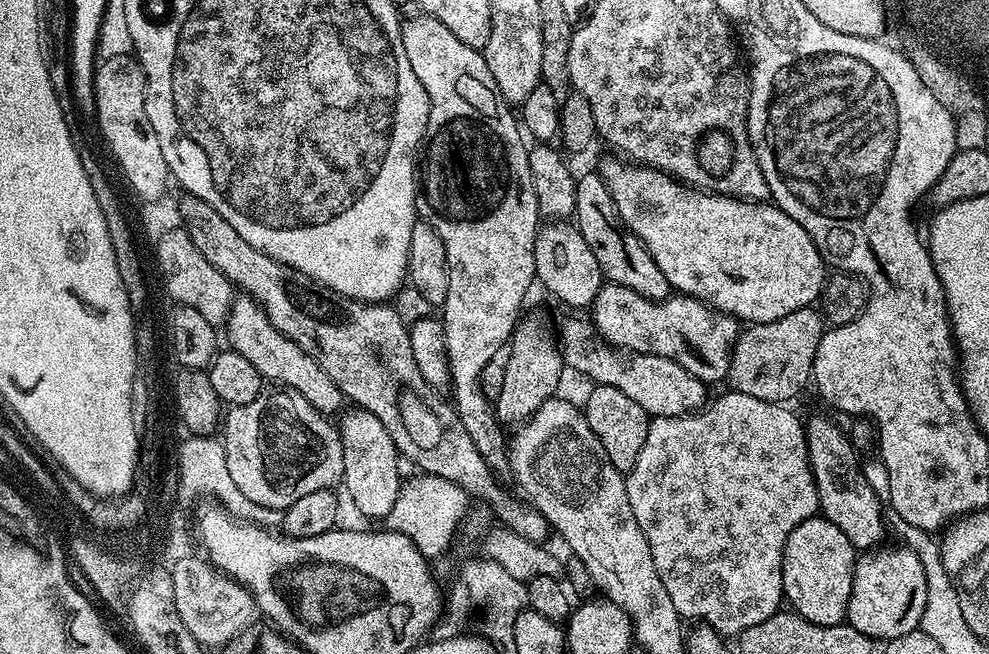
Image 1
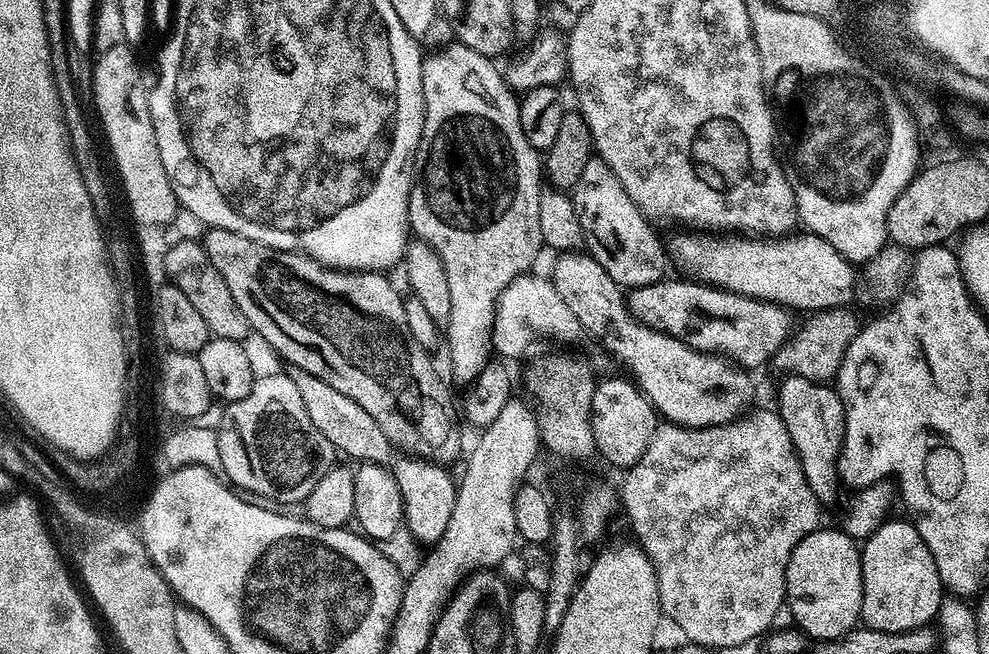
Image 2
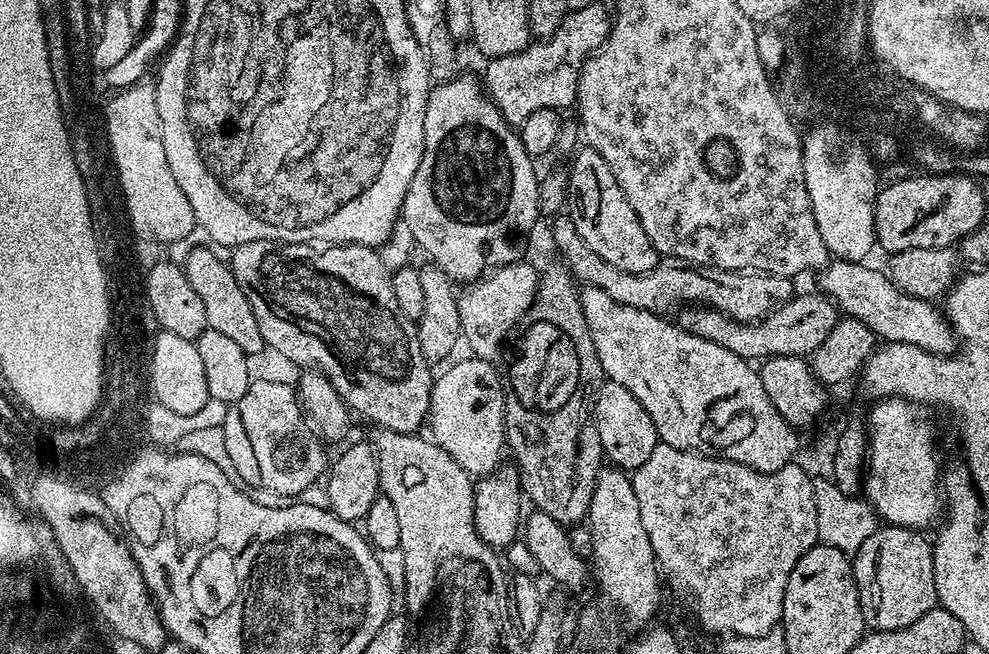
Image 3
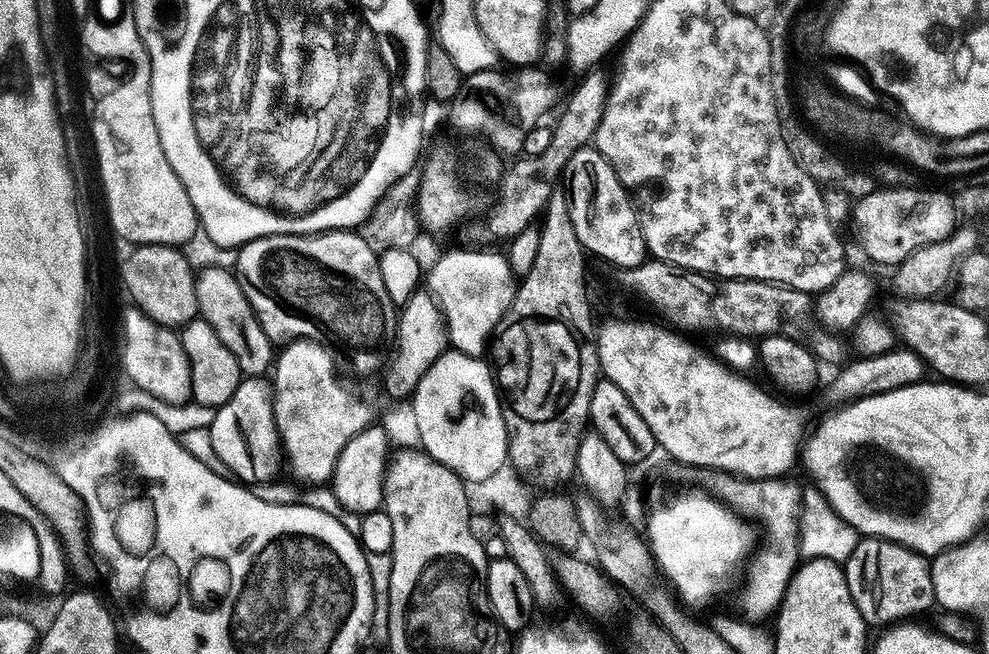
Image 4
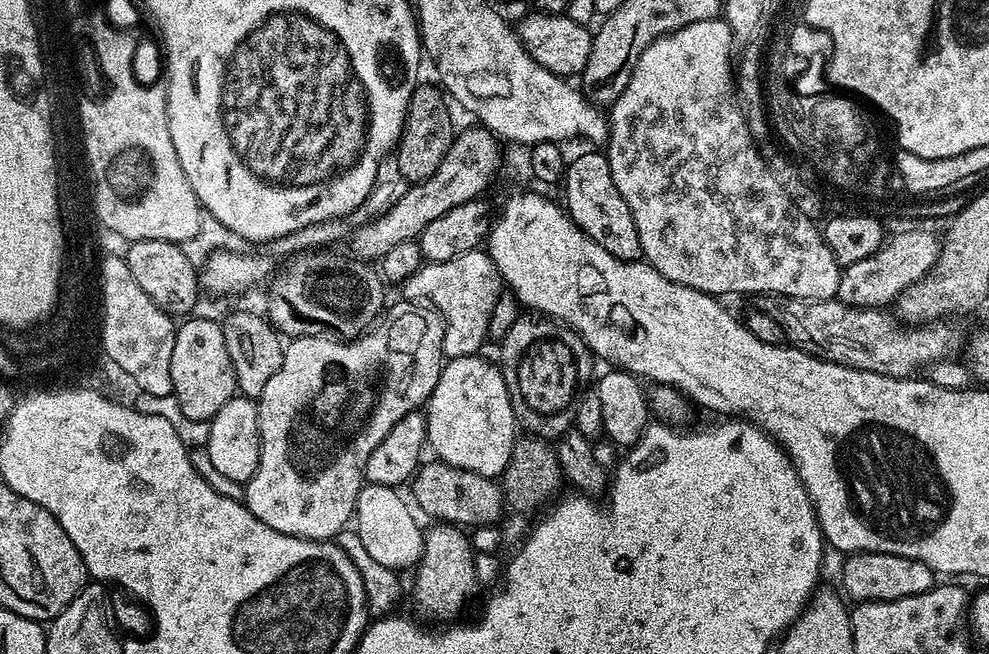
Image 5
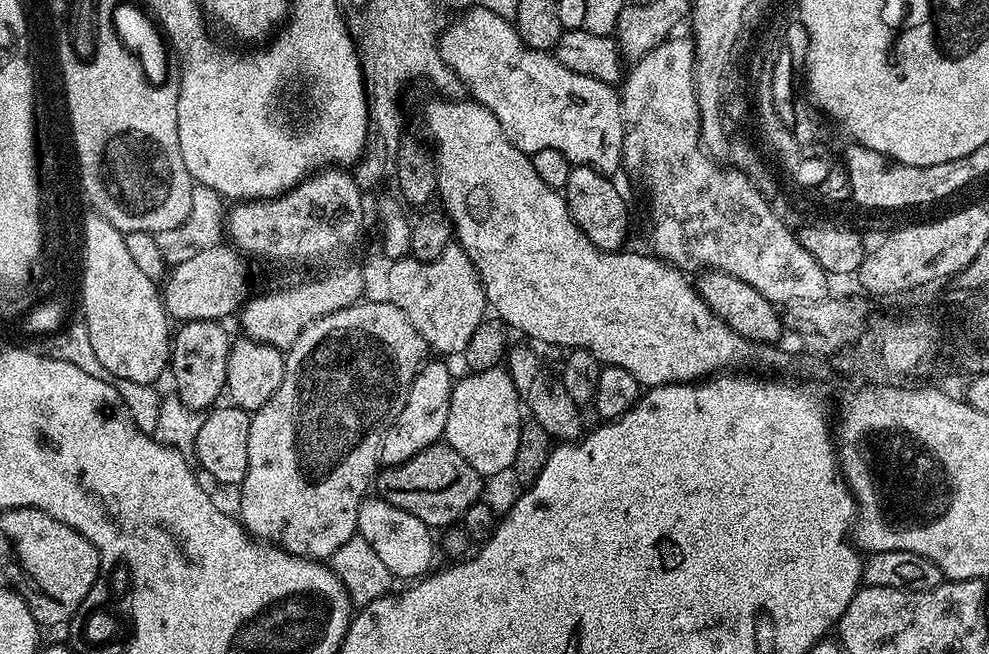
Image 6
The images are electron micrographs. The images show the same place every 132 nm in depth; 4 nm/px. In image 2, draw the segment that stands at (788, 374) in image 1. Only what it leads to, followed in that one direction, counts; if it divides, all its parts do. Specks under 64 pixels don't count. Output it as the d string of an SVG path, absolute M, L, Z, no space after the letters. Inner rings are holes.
M845 306L811 313L805 319L808 321L801 328L799 325L774 353L770 361L771 367L776 367L780 374L795 374L821 382L831 381L858 331L856 316L850 309L851 307Z

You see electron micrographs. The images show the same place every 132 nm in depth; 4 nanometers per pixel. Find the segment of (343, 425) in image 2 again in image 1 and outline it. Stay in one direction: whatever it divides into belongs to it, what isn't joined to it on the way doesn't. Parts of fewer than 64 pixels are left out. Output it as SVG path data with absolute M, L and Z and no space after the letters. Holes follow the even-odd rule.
M240 294L233 299L232 309L229 310L226 321L227 328L227 347L242 354L242 358L246 358L246 362L250 362L265 381L273 380L276 383L273 385L283 386L285 389L302 394L302 398L306 398L310 406L325 414L341 411L342 393L336 387L336 383L328 377L326 370L322 370L322 366L318 366L318 362L306 355L296 343L287 340L269 322L264 309L252 297Z

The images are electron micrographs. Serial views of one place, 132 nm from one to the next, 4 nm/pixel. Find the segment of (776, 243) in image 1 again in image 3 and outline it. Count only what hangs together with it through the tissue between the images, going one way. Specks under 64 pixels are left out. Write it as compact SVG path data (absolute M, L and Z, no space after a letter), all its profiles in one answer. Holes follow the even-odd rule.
M833 259L819 273L819 291L827 296L844 316L853 316L858 322L889 344L909 344L939 356L955 353L958 348L956 333L948 323L947 315L933 301L906 294L883 271L867 268L867 263Z

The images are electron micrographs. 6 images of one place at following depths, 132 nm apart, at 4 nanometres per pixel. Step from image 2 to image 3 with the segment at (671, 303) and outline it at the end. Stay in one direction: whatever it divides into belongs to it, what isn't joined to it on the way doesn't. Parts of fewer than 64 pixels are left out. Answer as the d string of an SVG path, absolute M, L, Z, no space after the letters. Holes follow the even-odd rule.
M813 290L805 296L793 295L783 306L776 308L754 324L742 324L731 320L713 308L703 306L685 306L679 309L678 323L698 338L706 338L749 362L763 362L770 356L802 356L811 357L813 352L830 338L830 330L834 330L838 319L838 309L827 296Z

